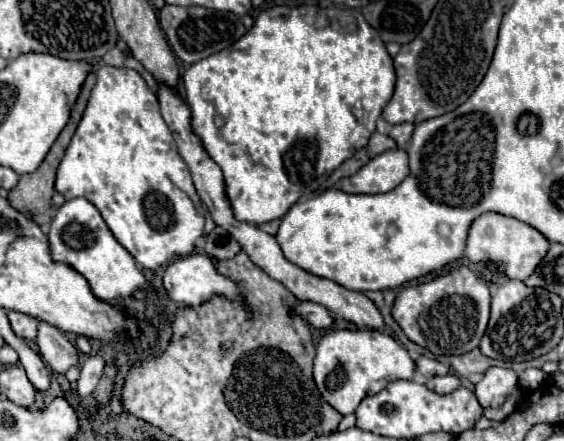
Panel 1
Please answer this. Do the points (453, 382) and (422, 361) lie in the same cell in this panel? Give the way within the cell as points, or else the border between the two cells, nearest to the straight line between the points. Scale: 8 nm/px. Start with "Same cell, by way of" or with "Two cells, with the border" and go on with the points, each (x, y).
Two cells, with the border (423, 380), (432, 378), (436, 375), (445, 375), (451, 372)

